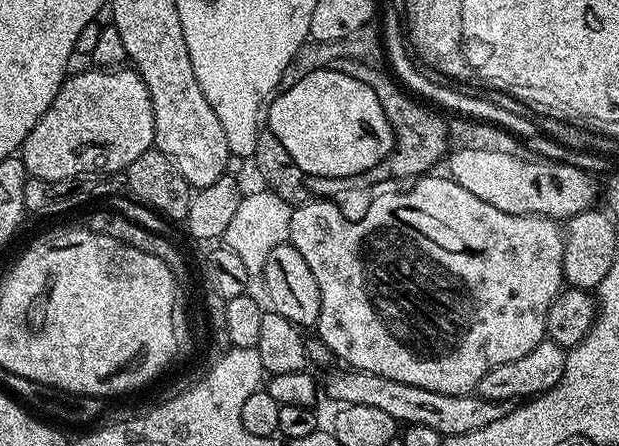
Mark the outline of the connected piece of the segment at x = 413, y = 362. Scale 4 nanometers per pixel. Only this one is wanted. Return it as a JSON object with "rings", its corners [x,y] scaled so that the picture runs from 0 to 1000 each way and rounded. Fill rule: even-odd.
{"rings":[[[682,395],[669,404],[667,424],[654,424],[649,433],[616,433],[590,469],[590,480],[578,496],[562,496],[546,453],[538,446],[501,446],[493,460],[473,469],[468,496],[465,547],[475,549],[496,581],[496,599],[502,599],[509,617],[509,635],[515,635],[515,715],[509,731],[511,762],[519,765],[532,783],[540,803],[544,800],[565,827],[599,832],[606,841],[619,841],[625,850],[640,850],[645,859],[664,859],[664,868],[685,868],[688,877],[709,877],[709,886],[748,886],[766,879],[771,861],[800,823],[813,823],[813,814],[827,814],[851,796],[851,787],[864,787],[874,765],[882,762],[884,697],[890,679],[906,655],[913,630],[910,608],[910,563],[913,561],[913,525],[901,498],[889,487],[866,487],[863,478],[851,482],[826,482],[819,473],[806,473],[806,464],[793,464],[793,455],[780,455],[774,437],[761,437],[754,419],[742,419],[742,410],[724,395]]]}

